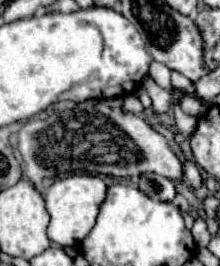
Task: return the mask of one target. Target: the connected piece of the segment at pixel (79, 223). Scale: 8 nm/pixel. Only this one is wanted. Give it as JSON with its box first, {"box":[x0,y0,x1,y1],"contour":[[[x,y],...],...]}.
{"box":[45,174,107,246],"contour":[[[75,174],[56,179],[53,186],[45,194],[47,212],[51,214],[51,224],[47,228],[47,236],[51,242],[59,246],[77,246],[87,238],[87,232],[95,226],[99,208],[105,200],[107,186],[100,176]]]}

